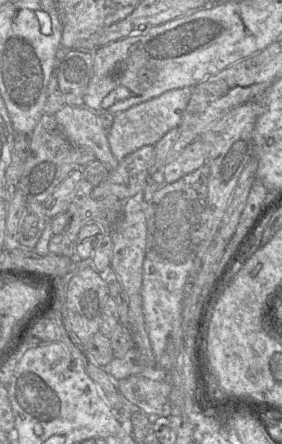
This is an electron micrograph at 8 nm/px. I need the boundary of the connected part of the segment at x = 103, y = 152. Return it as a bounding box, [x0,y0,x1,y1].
[55,105,119,171]

